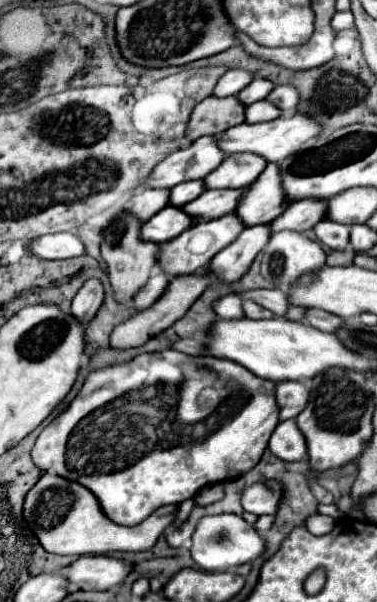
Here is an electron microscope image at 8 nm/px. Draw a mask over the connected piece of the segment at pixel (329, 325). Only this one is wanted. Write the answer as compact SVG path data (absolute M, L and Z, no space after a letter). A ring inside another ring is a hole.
M310 308L306 312L306 322L310 322L310 326L324 330L324 332L336 332L338 326L344 322L342 318L338 318L336 314L330 314L326 310L318 310L318 308Z

